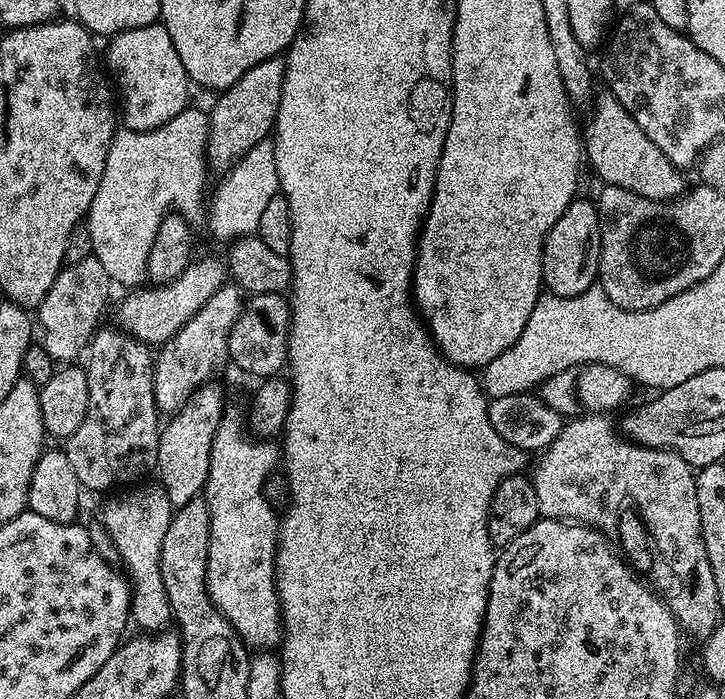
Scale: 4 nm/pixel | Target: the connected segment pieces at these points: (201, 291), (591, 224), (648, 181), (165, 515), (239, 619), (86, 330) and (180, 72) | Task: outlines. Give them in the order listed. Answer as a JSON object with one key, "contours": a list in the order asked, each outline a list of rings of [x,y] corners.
{"contours":[[[[204,256],[201,260],[193,259],[188,268],[176,280],[167,284],[140,286],[129,291],[128,297],[121,302],[120,309],[116,312],[117,321],[115,320],[115,323],[142,343],[159,346],[167,342],[175,332],[182,330],[182,326],[186,326],[186,322],[190,322],[190,318],[194,318],[194,314],[198,314],[198,310],[202,310],[202,306],[206,306],[206,302],[210,302],[210,298],[224,283],[226,283],[226,264],[223,259],[215,260],[212,256]]],[[[577,198],[554,222],[542,254],[543,287],[553,296],[577,296],[597,283],[600,274],[600,219],[593,201]]],[[[601,91],[594,100],[592,117],[588,120],[588,129],[582,132],[582,152],[586,164],[596,171],[596,176],[604,184],[617,184],[642,198],[671,202],[685,195],[685,173],[672,165],[670,158],[646,138],[642,126],[630,118],[630,114],[614,98],[610,91]]],[[[156,482],[144,485],[136,484],[115,493],[118,495],[107,502],[100,518],[115,544],[117,557],[120,556],[127,570],[132,589],[131,619],[142,627],[139,629],[157,632],[163,631],[172,618],[169,598],[162,583],[160,560],[162,541],[166,538],[174,509],[164,487]]],[[[232,406],[225,407],[224,416],[218,422],[218,430],[214,434],[212,443],[212,453],[210,454],[210,470],[208,471],[208,481],[204,484],[203,497],[208,501],[210,510],[210,550],[206,558],[206,586],[208,587],[208,598],[220,612],[224,619],[230,622],[232,629],[239,634],[240,639],[252,650],[272,650],[281,643],[282,625],[280,623],[280,599],[276,593],[276,541],[278,539],[278,512],[274,505],[266,500],[263,494],[264,483],[269,476],[277,471],[278,465],[282,460],[282,452],[279,447],[272,445],[273,441],[268,438],[257,438],[246,427],[246,416],[243,411],[240,412]]],[[[94,255],[82,259],[82,262],[65,263],[54,286],[46,290],[38,309],[38,328],[44,331],[42,343],[50,358],[57,362],[76,362],[85,355],[98,328],[101,327],[100,315],[108,304],[108,288],[113,287],[112,280],[102,267],[102,262]]],[[[157,22],[148,24],[146,27],[118,32],[109,39],[107,44],[109,44],[108,52],[104,54],[104,58],[118,93],[119,105],[120,102],[122,104],[120,105],[120,120],[123,127],[135,132],[154,130],[176,117],[189,105],[187,90],[190,89],[190,81],[163,23]]]]}

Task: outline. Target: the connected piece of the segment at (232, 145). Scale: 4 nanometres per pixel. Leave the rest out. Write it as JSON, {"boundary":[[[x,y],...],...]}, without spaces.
{"boundary":[[[278,55],[258,66],[250,66],[238,82],[219,93],[216,105],[208,112],[208,167],[228,173],[255,144],[263,144],[272,135],[278,118],[278,102],[282,102],[284,56]]]}

